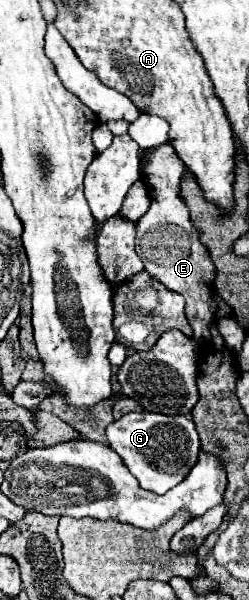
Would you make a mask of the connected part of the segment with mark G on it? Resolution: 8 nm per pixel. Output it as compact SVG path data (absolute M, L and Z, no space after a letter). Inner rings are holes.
M129 412L107 426L109 446L123 458L129 472L137 478L141 488L155 494L165 494L177 486L189 468L197 462L199 434L195 422L185 414L167 416L161 412Z

